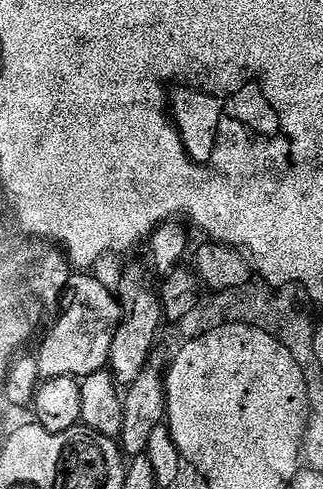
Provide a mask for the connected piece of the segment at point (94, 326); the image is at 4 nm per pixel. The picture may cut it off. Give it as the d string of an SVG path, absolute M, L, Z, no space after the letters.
M84 271L69 276L70 292L67 294L66 304L47 326L48 334L40 345L40 353L35 354L43 380L59 377L83 379L108 369L110 347L114 344L114 335L120 326L120 298L113 290L111 293L98 278L88 276L92 275Z

